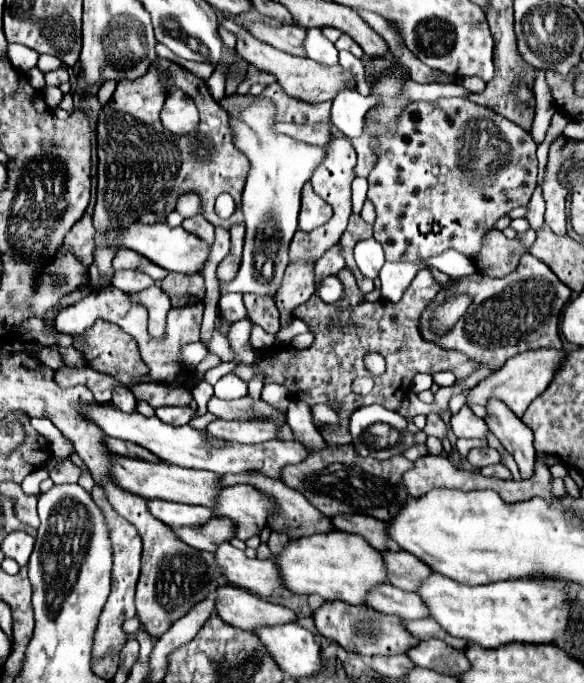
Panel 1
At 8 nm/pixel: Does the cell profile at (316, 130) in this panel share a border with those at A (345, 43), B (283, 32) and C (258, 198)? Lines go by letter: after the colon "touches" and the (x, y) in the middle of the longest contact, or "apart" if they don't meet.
A: apart
B: apart
C: touches (299, 139)

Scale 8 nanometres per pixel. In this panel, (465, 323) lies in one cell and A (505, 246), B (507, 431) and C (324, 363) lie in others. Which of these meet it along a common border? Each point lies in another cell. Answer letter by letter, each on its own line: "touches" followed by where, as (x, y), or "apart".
A: touches (506, 274)
B: apart
C: touches (445, 348)

